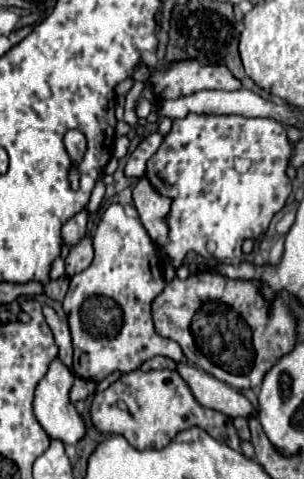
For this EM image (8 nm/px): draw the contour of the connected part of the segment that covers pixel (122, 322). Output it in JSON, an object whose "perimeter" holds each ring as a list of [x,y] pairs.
{"perimeter":[[[120,204],[108,206],[108,210],[102,214],[96,234],[94,234],[94,252],[96,254],[94,254],[92,264],[86,270],[82,270],[80,274],[74,274],[70,278],[70,288],[62,302],[64,312],[68,314],[70,330],[72,330],[76,376],[80,376],[84,380],[100,382],[114,370],[132,372],[132,370],[140,368],[142,362],[146,362],[154,356],[166,356],[176,362],[184,362],[184,354],[182,354],[180,346],[174,340],[160,336],[152,324],[150,304],[164,290],[164,280],[162,280],[162,264],[158,262],[158,266],[156,266],[156,246],[152,244],[142,222],[138,218],[126,216],[126,212]]]}

